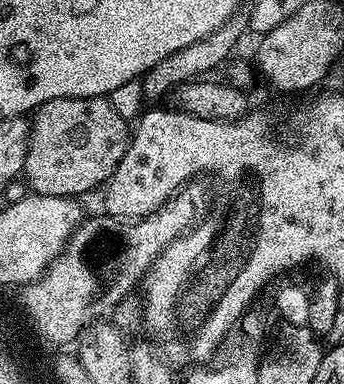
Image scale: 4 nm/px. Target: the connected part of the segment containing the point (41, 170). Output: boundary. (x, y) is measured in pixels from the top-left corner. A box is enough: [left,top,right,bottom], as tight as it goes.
[25,97,129,199]

